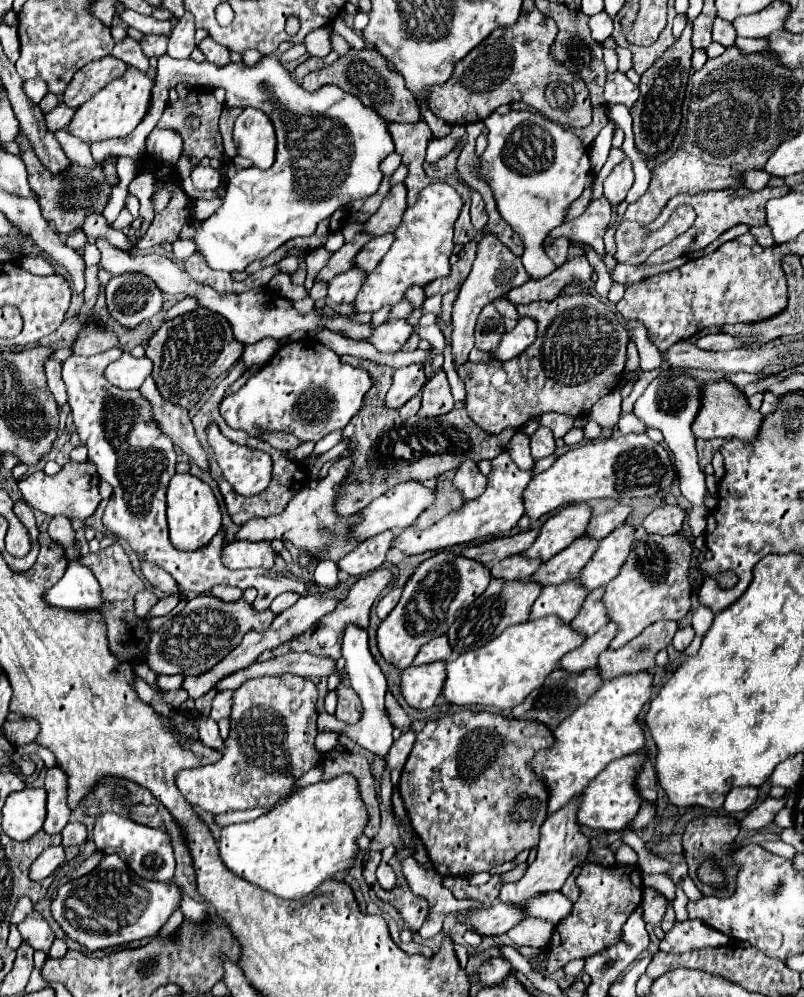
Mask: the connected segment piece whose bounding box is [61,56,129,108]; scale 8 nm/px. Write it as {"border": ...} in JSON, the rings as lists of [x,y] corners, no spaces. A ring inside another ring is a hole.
{"border":[[[105,56],[101,60],[95,60],[95,62],[87,64],[85,68],[81,68],[73,76],[69,86],[61,94],[61,102],[71,106],[71,108],[81,106],[93,94],[97,94],[101,88],[105,88],[111,80],[121,78],[127,68],[129,66],[123,60],[115,58],[115,56]]]}

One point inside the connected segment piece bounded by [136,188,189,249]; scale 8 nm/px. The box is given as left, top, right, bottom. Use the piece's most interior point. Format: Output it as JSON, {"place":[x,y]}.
{"place":[166,226]}

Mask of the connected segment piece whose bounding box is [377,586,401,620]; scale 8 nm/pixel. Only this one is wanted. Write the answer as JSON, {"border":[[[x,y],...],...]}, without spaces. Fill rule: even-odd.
{"border":[[[397,586],[397,588],[391,588],[391,590],[379,600],[379,604],[377,604],[377,616],[379,616],[381,620],[387,618],[389,612],[397,606],[399,598],[401,598],[401,588],[399,588],[399,586]]]}

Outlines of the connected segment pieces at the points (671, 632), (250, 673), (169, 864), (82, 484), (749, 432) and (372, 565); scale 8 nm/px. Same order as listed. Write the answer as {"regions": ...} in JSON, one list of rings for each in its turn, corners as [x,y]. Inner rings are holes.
{"regions":[[[[671,620],[655,622],[623,648],[605,650],[599,656],[599,668],[603,680],[611,680],[615,676],[629,674],[629,672],[651,670],[655,666],[657,652],[665,650],[671,644],[677,628],[679,624]]],[[[287,652],[285,656],[275,656],[267,662],[255,662],[247,666],[245,670],[239,670],[231,674],[229,678],[223,678],[207,694],[196,700],[195,707],[202,716],[209,716],[214,697],[221,691],[237,690],[245,680],[261,678],[261,676],[281,676],[281,674],[297,674],[297,676],[329,676],[335,670],[333,660],[325,660],[313,654],[299,654],[299,652]]],[[[103,814],[95,822],[95,846],[97,850],[105,854],[119,854],[121,860],[141,878],[145,880],[157,880],[157,882],[171,882],[175,872],[175,860],[173,860],[173,848],[169,842],[169,836],[165,830],[149,828],[143,824],[137,824],[125,816],[119,814]]],[[[69,462],[67,466],[63,466],[63,470],[55,476],[47,476],[45,472],[33,472],[27,478],[19,480],[19,490],[25,498],[25,502],[33,508],[39,510],[47,516],[65,516],[65,518],[79,518],[85,520],[89,518],[97,504],[101,502],[101,494],[99,494],[99,476],[95,472],[95,464],[93,462]]],[[[719,380],[719,382],[707,382],[701,388],[701,408],[697,412],[697,418],[693,422],[693,434],[697,438],[737,438],[741,442],[755,442],[757,434],[763,424],[763,414],[749,408],[747,396],[731,382]],[[701,428],[711,428],[713,436],[705,436]]],[[[381,532],[365,542],[361,542],[353,552],[345,554],[337,562],[337,566],[351,576],[365,576],[365,574],[377,570],[385,562],[393,540],[395,540],[393,532]]]]}

